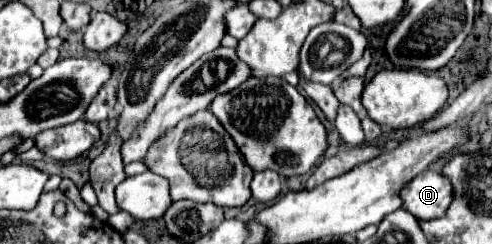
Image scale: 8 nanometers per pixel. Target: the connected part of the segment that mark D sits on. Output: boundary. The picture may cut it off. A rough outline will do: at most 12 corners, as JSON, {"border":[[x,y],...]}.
{"border":[[423,171],[399,195],[419,221],[451,205],[451,183]]}

